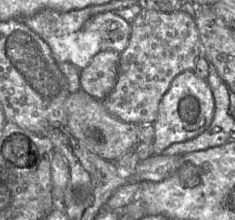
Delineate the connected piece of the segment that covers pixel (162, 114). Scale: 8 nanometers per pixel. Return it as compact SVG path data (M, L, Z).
M190 70L178 74L162 97L157 118L153 123L154 155L162 155L171 144L193 139L204 132L212 122L214 109L214 97L207 80L199 78Z

